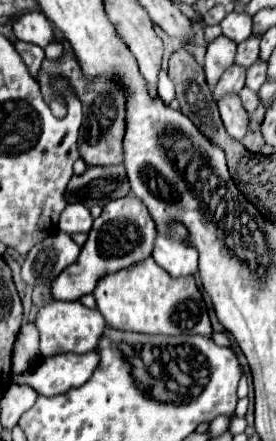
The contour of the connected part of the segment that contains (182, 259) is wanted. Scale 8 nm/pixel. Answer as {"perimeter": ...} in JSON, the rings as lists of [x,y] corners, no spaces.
{"perimeter":[[[171,222],[167,232],[157,232],[153,260],[171,276],[189,276],[197,272],[197,250],[185,242],[187,228],[179,222]]]}

